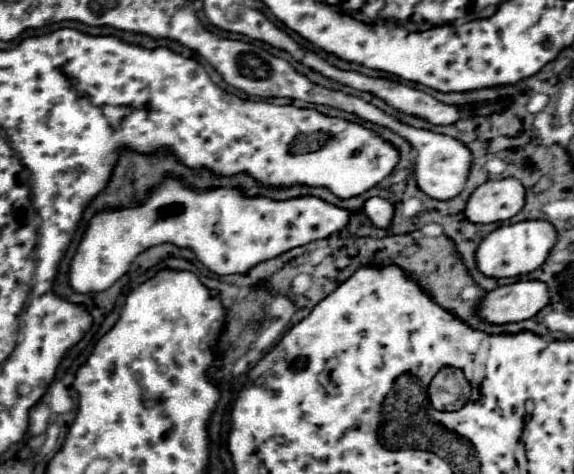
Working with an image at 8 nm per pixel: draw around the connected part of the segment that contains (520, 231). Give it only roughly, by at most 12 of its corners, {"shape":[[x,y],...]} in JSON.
{"shape":[[547,220],[499,226],[479,244],[493,278],[545,262],[557,230]]}

